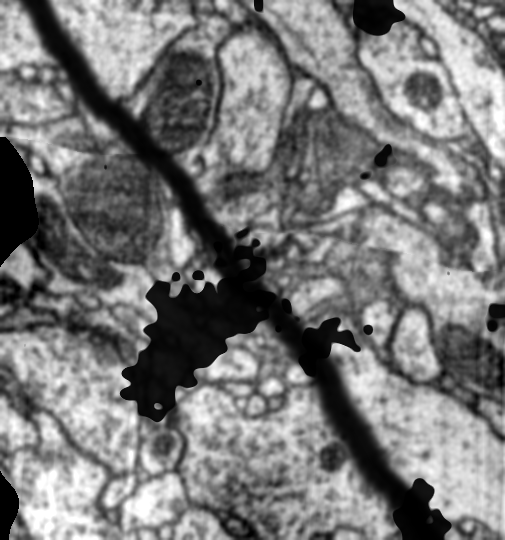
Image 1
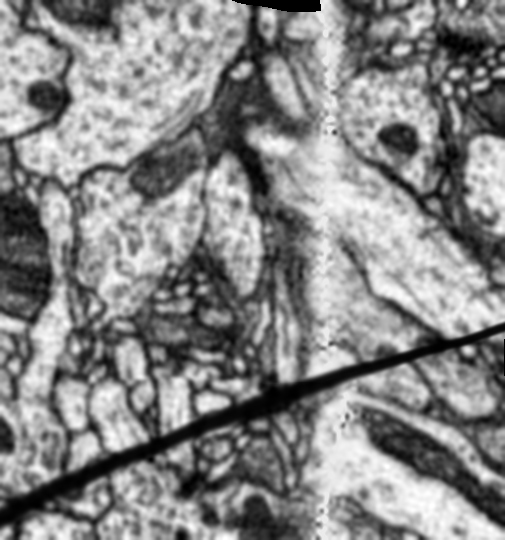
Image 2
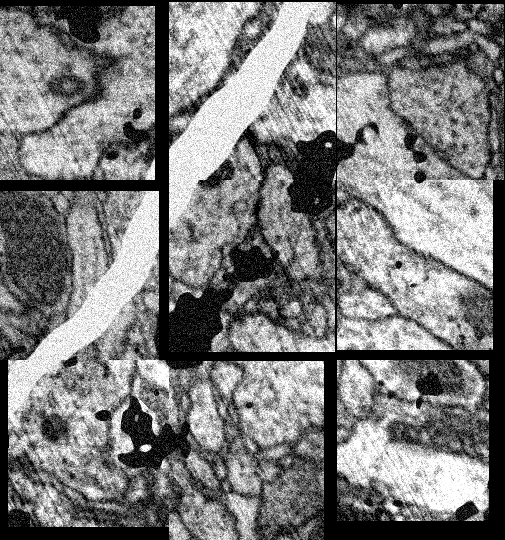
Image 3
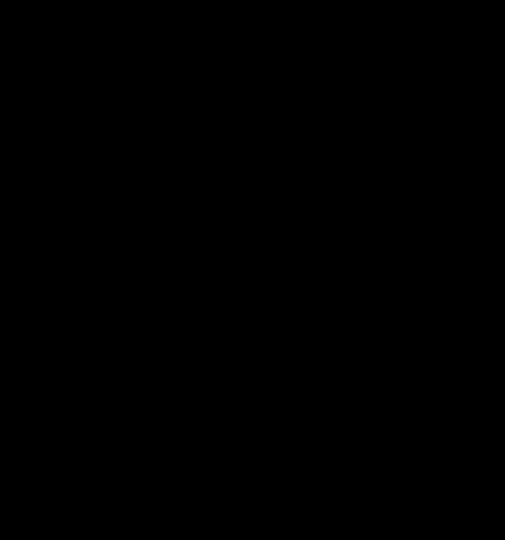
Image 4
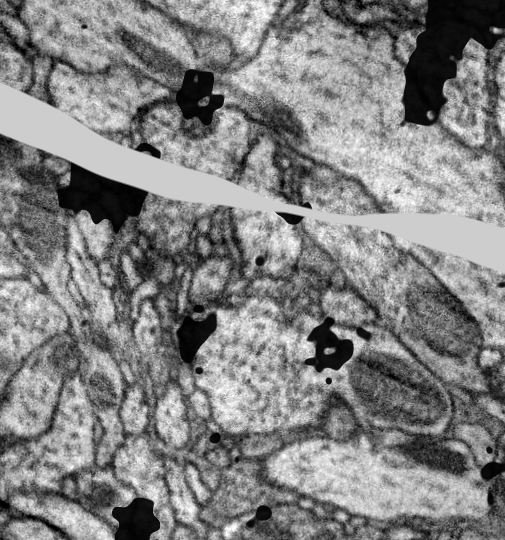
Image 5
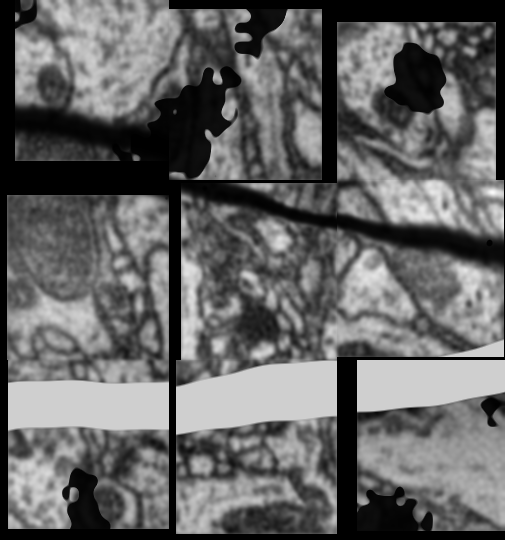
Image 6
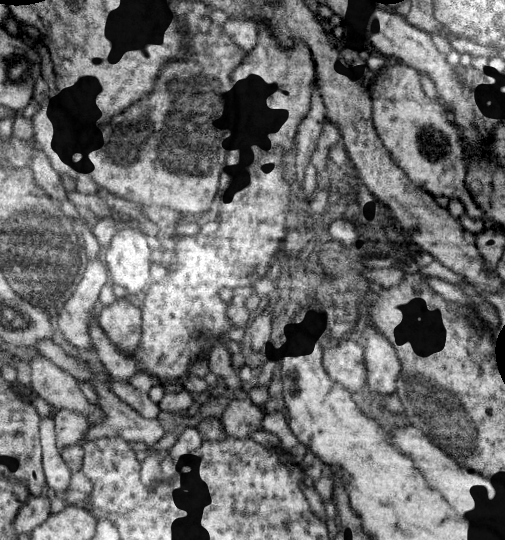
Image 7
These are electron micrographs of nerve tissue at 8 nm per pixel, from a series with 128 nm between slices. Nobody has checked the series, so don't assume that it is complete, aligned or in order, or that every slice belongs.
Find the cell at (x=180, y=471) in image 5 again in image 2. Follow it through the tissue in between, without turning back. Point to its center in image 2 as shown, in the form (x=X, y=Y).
(x=123, y=434)

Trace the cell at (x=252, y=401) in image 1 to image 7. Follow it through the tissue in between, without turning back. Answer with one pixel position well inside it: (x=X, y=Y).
(x=152, y=465)

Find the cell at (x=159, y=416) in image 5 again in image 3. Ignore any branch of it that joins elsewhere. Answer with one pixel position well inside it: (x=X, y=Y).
(x=205, y=424)

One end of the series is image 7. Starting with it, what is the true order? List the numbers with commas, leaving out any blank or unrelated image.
7, 1, 6, 2, 3, 5

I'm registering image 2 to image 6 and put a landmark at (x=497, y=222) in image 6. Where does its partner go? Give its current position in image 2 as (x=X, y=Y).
(x=501, y=275)

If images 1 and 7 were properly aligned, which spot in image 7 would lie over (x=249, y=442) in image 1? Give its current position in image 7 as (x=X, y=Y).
(x=144, y=494)

